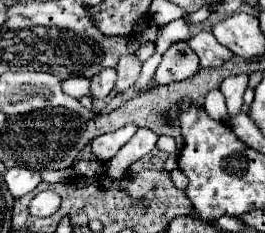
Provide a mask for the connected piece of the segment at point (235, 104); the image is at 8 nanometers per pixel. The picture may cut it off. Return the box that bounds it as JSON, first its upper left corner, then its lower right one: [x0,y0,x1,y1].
[221,76,247,116]

